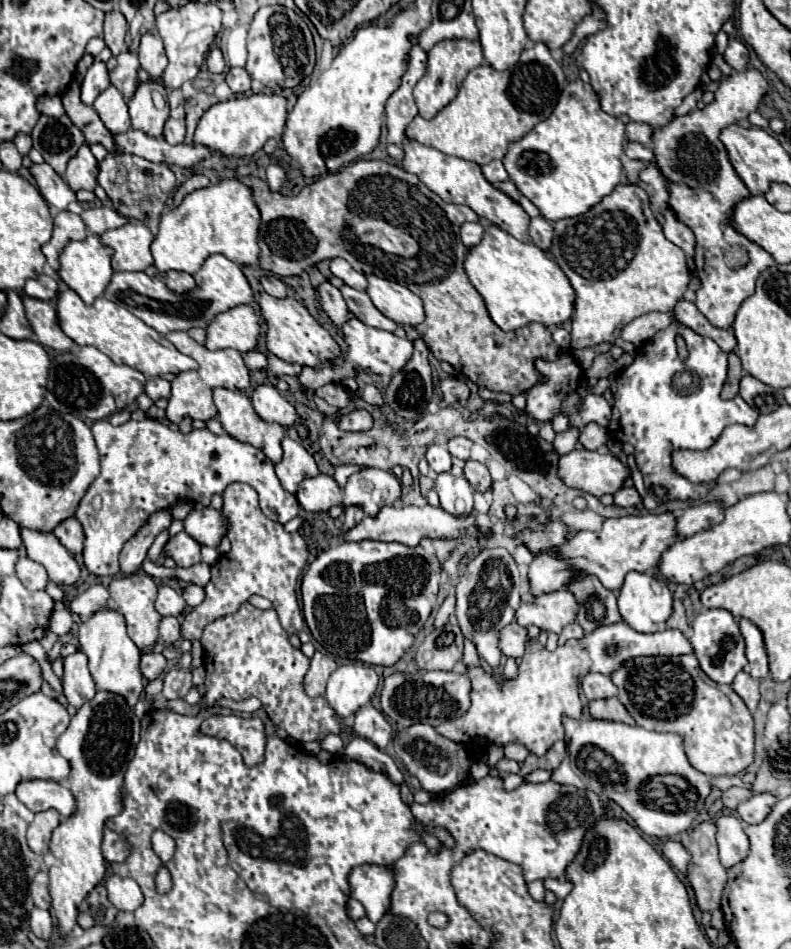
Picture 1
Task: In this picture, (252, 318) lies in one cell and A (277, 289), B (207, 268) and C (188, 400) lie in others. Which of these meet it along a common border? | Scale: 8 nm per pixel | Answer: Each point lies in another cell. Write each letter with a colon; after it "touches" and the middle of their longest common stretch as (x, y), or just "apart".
A: apart
B: touches (225, 311)
C: touches (220, 349)

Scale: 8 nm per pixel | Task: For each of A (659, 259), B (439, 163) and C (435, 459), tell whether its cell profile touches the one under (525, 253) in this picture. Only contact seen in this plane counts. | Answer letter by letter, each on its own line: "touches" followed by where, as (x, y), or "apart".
A: touches (567, 279)
B: touches (507, 232)
C: apart

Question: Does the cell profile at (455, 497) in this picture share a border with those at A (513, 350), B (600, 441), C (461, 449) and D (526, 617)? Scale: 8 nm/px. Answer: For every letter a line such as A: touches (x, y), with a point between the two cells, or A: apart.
A: apart
B: apart
C: apart
D: apart

